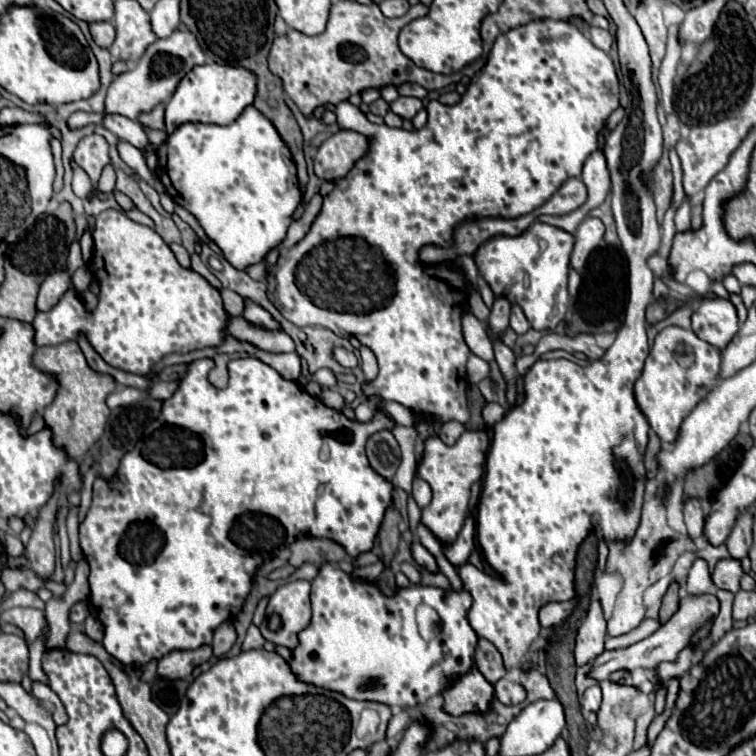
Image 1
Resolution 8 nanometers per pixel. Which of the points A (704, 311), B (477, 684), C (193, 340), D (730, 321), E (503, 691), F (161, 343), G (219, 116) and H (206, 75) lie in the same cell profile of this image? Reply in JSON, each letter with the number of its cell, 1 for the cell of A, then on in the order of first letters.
{"A":1,"B":2,"C":3,"D":1,"E":4,"F":3,"G":5,"H":5}

